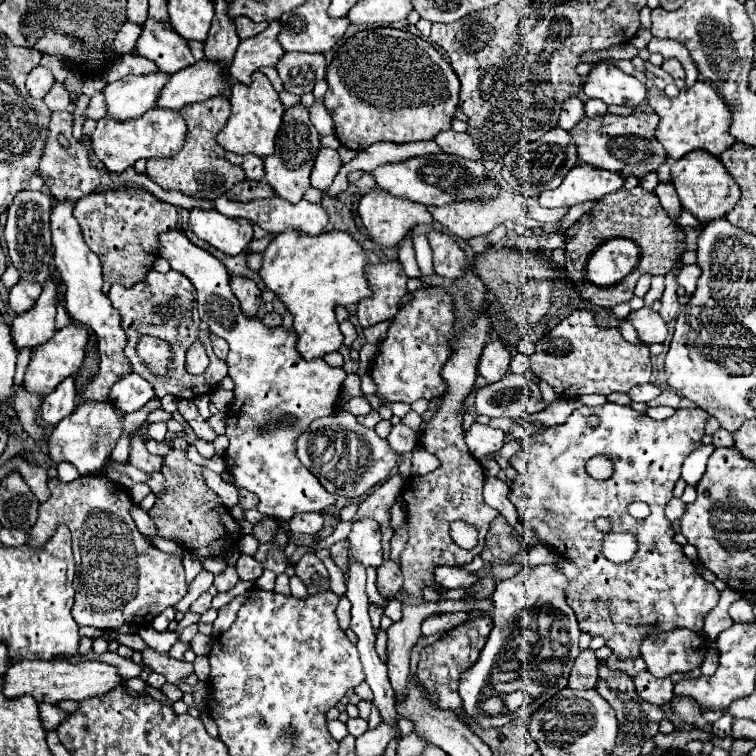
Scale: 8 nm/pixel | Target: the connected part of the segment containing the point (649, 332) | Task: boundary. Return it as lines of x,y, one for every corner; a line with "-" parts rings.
640,308
636,312
630,312
628,322
638,330
638,336
644,344
654,344
654,342
664,342
668,328
662,322
660,314
654,312
652,308

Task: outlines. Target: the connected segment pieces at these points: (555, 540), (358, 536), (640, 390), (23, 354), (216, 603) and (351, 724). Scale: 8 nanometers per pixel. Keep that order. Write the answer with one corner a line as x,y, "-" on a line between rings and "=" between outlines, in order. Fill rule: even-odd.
606,402
604,406
588,408
582,406
574,410
564,424
552,426
542,430
540,434
534,434
522,442
522,450
518,456
512,458
512,466
518,470
518,480
514,482
510,490
510,500
518,510
520,522
524,522
530,530
536,532
542,544
556,548
562,556
576,562
580,566
580,576
570,582
568,586
568,604
576,608
576,616
580,622
580,614
586,618
588,628
580,628
584,632
590,632
592,636
602,636
606,640
606,646
612,648
612,652
618,658
636,658
640,654
640,642
646,632
646,628
638,626
656,626
662,630
674,630
674,628
688,628
688,630
702,630
704,616
718,604
720,592
712,582
706,582
694,568
694,564
684,556
682,546
674,542
674,530
670,520
664,516
664,506
672,498
672,488
676,480
680,478
680,468
688,454
700,446
700,440
704,436
704,424
708,420
708,414
702,408
690,408
690,410
676,410
672,418
666,420
654,420
646,414
636,412
630,406
620,406
-
598,416
598,426
590,426
588,418
-
604,454
614,464
614,474
606,482
596,482
592,476
586,474
586,456
-
630,502
646,502
650,504
650,516
644,520
634,520
628,514
-
606,516
614,522
616,532
632,532
638,540
638,550
634,554
634,560
626,564
614,564
606,560
602,554
602,542
604,534
600,534
594,528
594,520
=
362,518
352,522
350,540
350,554
358,556
364,566
380,566
382,560
382,530
374,518
=
642,384
642,386
636,386
632,392
630,392
630,398
634,402
650,402
654,400
656,396
660,396
660,388
656,384
=
22,348
18,350
18,364
16,364
16,384
22,384
24,380
24,370
28,366
28,360
30,360
30,348
=
232,588
232,590
226,592
226,594
216,594
216,596
212,598
212,608
214,608
214,610
220,610
222,606
230,604
230,600
236,598
236,596
238,596
238,590
236,590
236,588
=
354,718
354,720
348,720
346,722
346,726
348,726
348,732
352,734
352,736
362,736
362,732
366,732
368,730
368,722
364,720
364,718

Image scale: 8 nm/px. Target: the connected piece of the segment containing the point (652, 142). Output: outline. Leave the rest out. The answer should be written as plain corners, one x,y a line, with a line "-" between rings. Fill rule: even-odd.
634,110
630,116
606,114
604,118
584,118
572,130
572,138
578,146
578,156
582,162
592,164
602,170
618,172
620,176
634,174
636,178
644,178
646,174
658,170
666,160
666,150
656,140
654,132
658,126
658,116
646,110

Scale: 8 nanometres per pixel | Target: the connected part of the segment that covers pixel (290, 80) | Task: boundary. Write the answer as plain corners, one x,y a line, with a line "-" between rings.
286,52
276,70
284,82
284,88
292,94
308,94
314,84
324,78
326,62
322,54
302,54
302,52

